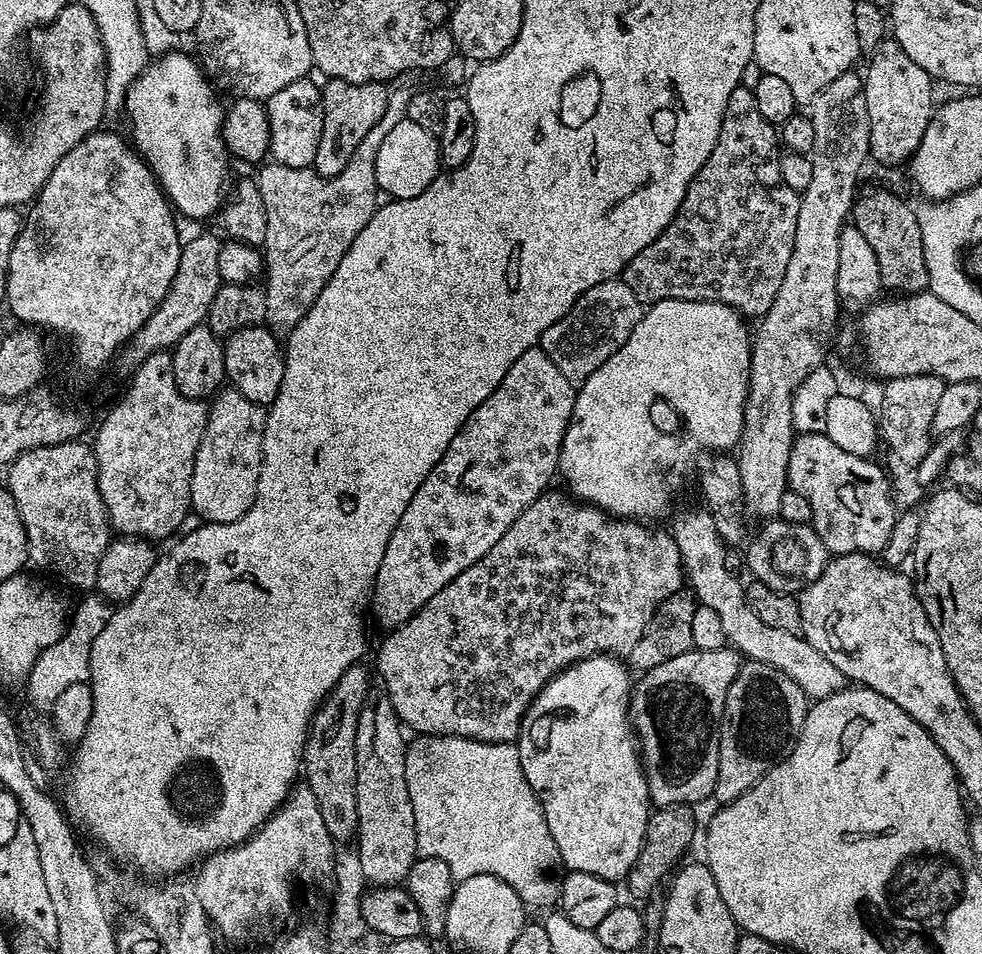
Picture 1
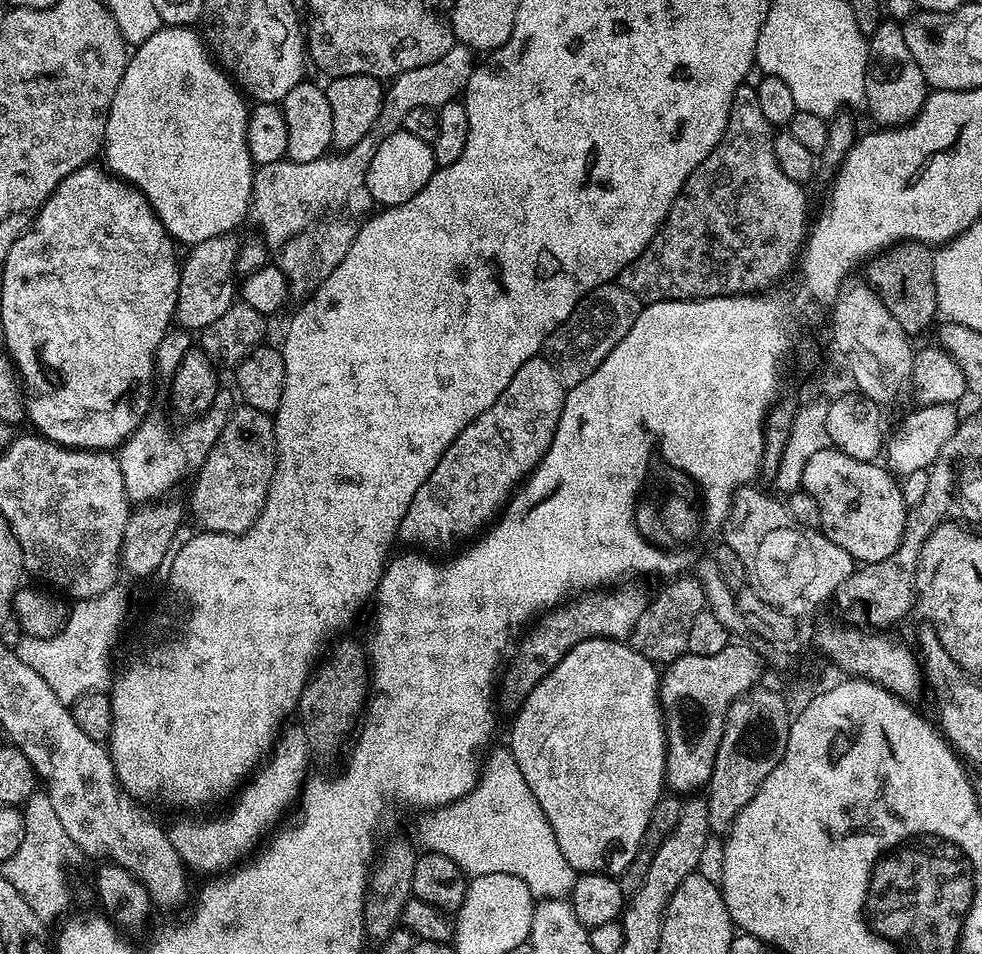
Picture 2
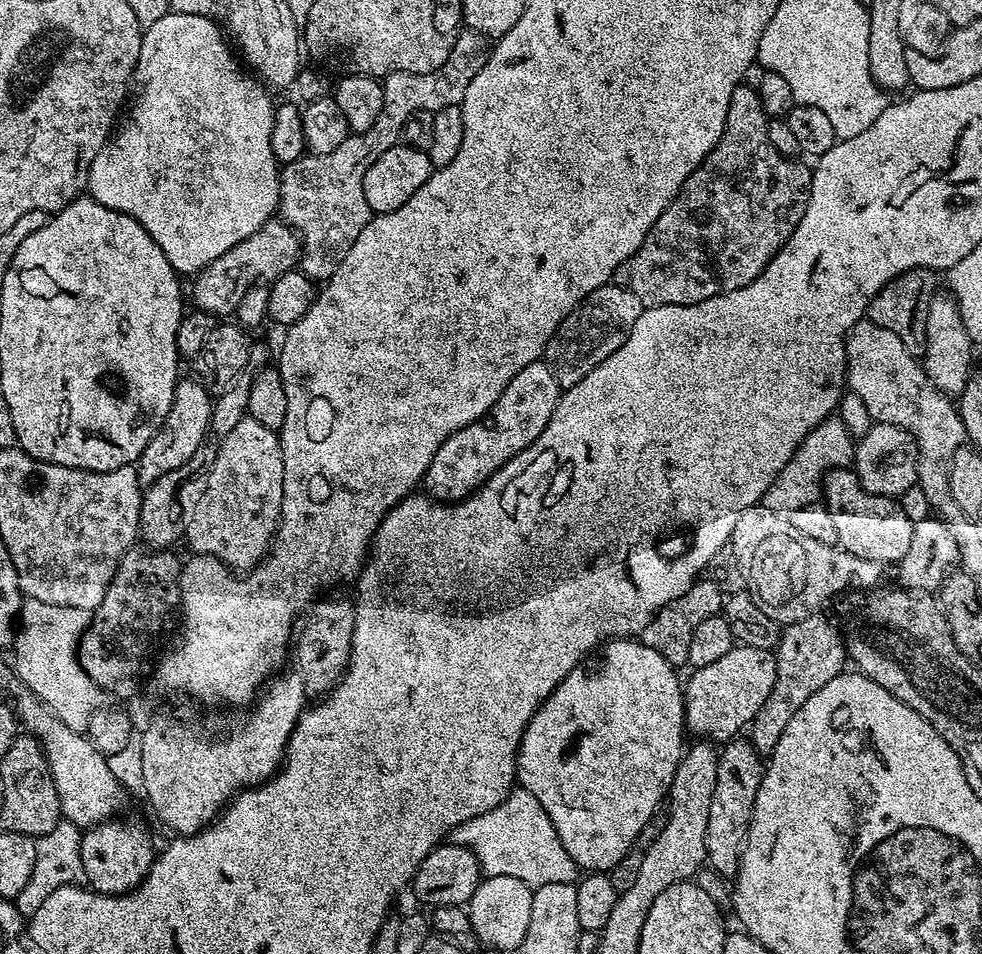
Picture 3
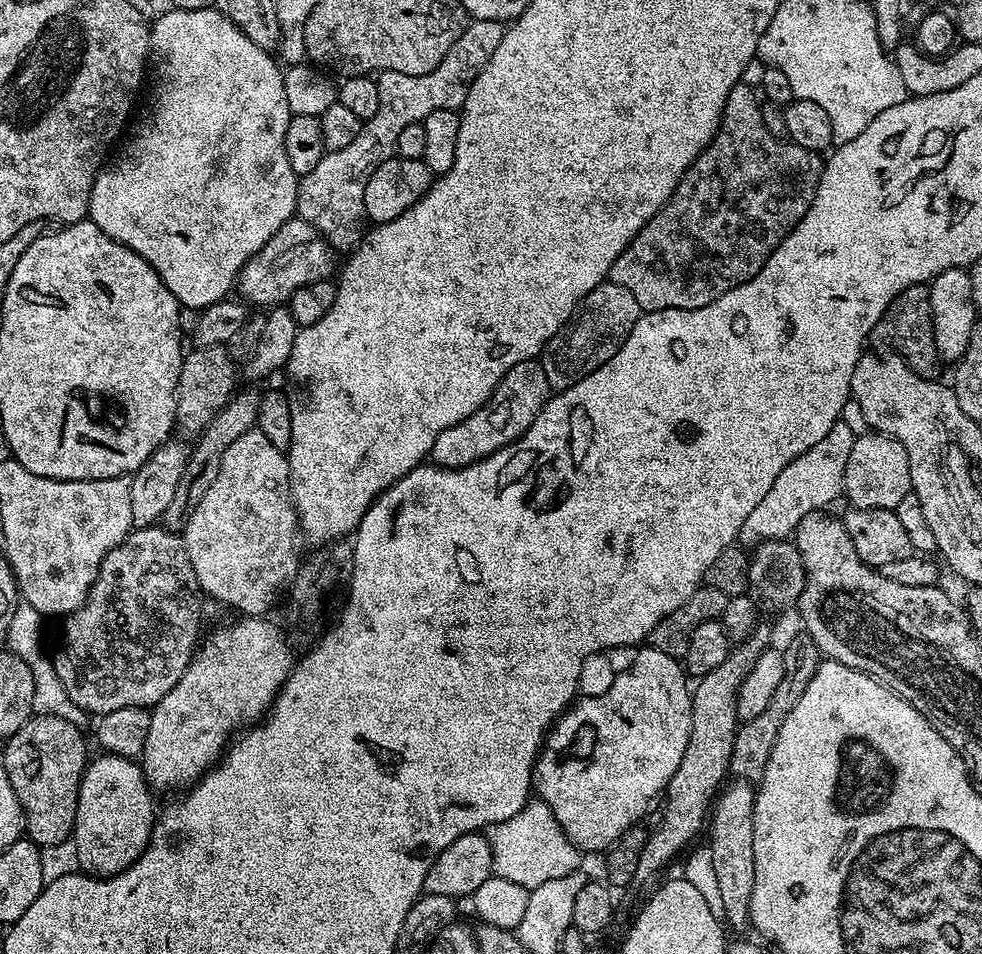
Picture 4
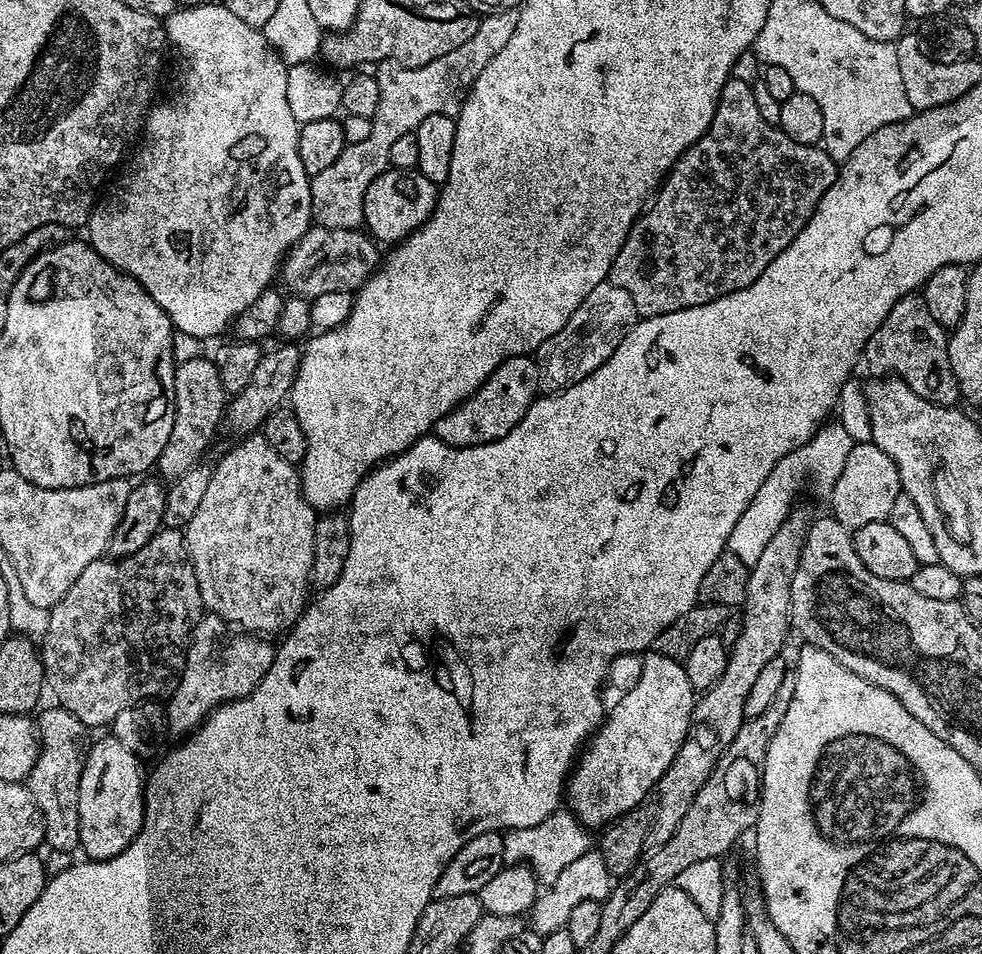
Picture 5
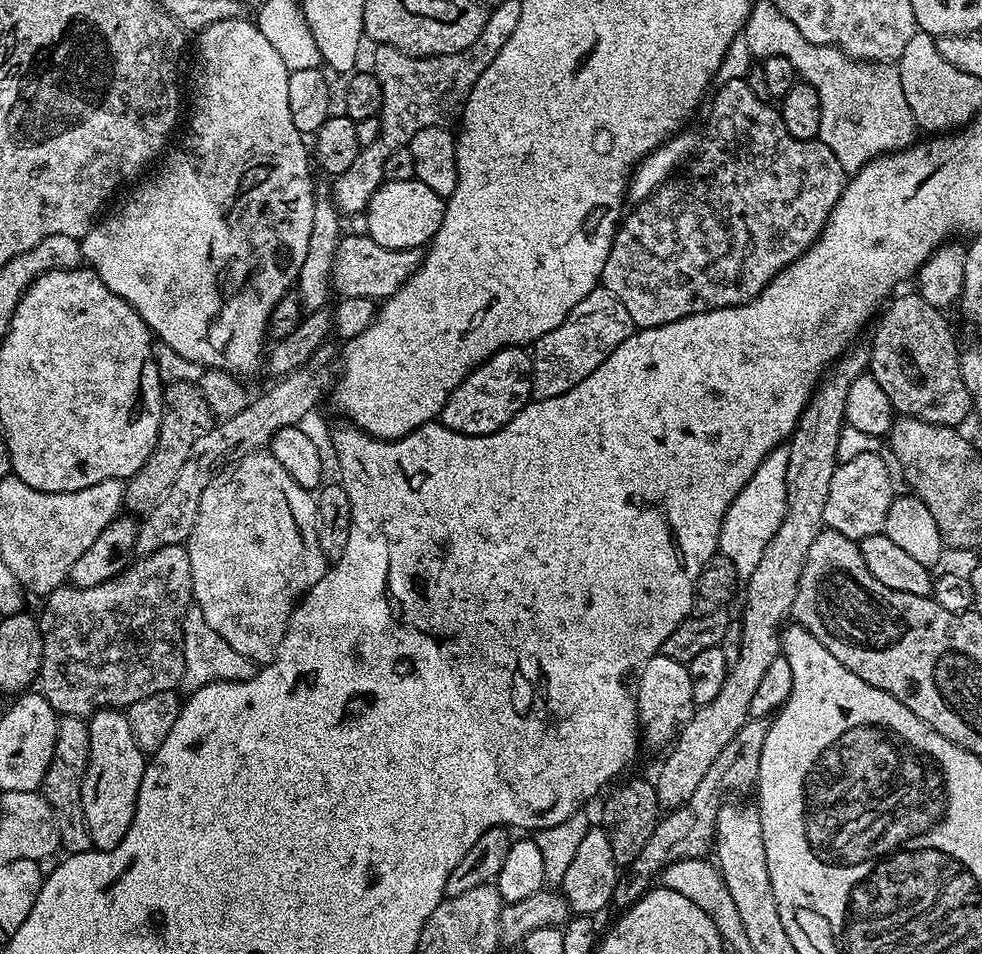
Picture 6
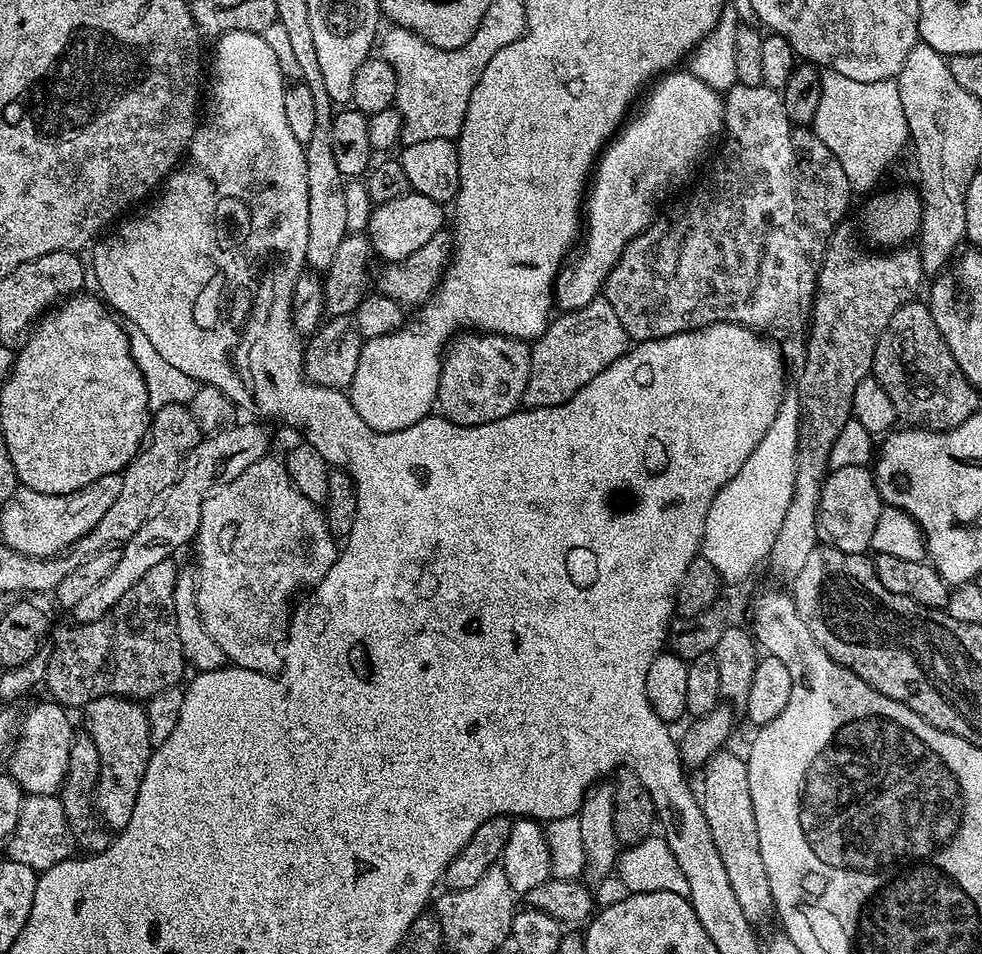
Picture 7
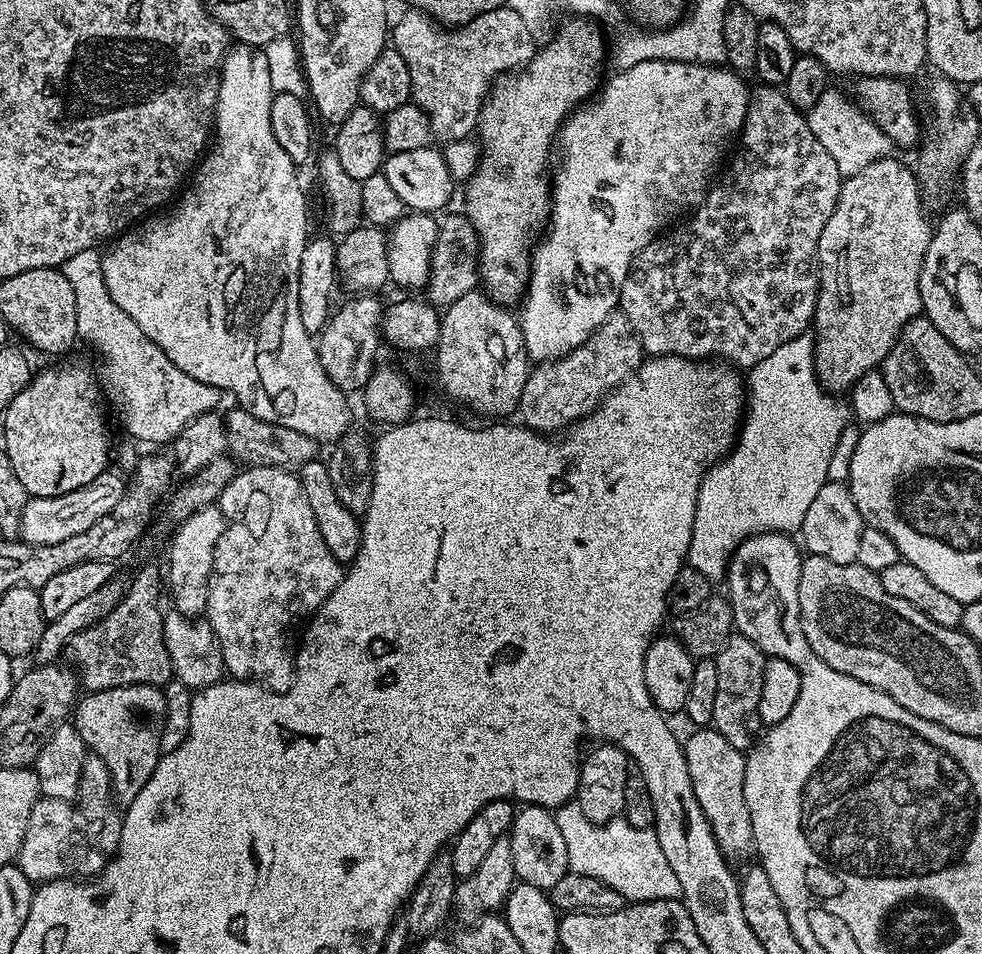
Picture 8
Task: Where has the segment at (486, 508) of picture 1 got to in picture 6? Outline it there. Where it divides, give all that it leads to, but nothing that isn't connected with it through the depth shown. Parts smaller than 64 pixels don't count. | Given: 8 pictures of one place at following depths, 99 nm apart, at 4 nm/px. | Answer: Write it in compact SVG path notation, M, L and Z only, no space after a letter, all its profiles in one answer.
M523 347L503 348L495 352L489 360L473 370L464 381L450 394L446 406L439 414L439 423L445 424L463 436L485 436L494 434L506 426L533 399L532 394L532 358Z

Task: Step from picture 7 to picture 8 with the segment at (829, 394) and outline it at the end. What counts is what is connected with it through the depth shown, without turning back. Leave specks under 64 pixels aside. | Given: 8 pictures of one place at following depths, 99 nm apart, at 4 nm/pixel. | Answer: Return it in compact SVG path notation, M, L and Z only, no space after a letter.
M892 159L870 162L866 170L858 170L858 174L841 183L834 214L830 214L830 222L822 226L822 238L818 238L816 263L820 289L814 317L816 376L833 394L847 393L865 374L879 369L906 322L922 312L920 271L934 228L931 223L928 225L928 216L924 213L926 200L915 171L902 161Z

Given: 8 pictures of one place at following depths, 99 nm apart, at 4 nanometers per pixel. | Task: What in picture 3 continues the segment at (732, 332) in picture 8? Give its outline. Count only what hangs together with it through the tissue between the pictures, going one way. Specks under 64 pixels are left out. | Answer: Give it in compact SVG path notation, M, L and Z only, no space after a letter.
M741 83L730 94L730 110L726 110L722 138L718 138L714 150L710 150L694 174L686 178L674 202L662 210L662 218L650 226L650 234L646 234L642 246L618 266L615 283L630 290L641 305L657 308L663 304L697 304L723 292L738 290L754 282L790 234L794 234L806 210L812 168L799 164L799 159L783 156L774 148L767 134L769 119L762 110L756 89Z

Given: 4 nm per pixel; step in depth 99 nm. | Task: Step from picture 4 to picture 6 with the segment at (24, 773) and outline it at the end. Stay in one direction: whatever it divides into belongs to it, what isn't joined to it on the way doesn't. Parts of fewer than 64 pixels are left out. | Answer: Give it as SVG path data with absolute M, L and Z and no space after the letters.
M79 716L63 717L56 735L54 758L50 758L50 766L46 770L42 794L52 808L56 819L56 833L60 839L60 848L68 854L87 852L92 848L90 830L86 826L86 818L82 814L82 778L86 774L89 758L90 734L87 723Z

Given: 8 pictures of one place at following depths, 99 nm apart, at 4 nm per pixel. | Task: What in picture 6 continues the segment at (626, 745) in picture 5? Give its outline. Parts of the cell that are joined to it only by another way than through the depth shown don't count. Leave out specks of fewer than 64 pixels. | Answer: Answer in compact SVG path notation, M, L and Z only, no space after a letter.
M663 654L651 656L639 669L640 685L634 688L636 714L639 727L642 729L642 740L645 745L660 748L671 745L675 741L682 725L692 717L697 707L694 693L690 691L690 674L688 665L674 662L674 658L666 658Z

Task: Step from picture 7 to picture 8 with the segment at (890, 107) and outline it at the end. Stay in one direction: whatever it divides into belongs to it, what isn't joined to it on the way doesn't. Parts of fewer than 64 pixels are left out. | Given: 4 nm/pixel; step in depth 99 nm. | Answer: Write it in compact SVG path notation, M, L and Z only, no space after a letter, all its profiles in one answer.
M835 90L824 92L820 101L807 109L806 115L810 130L814 130L814 138L818 138L830 158L838 162L841 177L847 178L858 174L858 170L866 170L870 162L885 159L891 153L888 151L893 151L894 145L871 117L857 103L845 96Z

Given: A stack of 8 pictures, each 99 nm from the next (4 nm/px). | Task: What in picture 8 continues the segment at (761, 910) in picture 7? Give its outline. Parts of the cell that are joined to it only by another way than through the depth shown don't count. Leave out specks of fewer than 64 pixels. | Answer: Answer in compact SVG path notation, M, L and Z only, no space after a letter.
M700 726L692 730L688 740L686 736L683 741L683 746L686 770L690 770L690 782L694 786L694 798L698 798L698 806L702 806L702 810L710 822L710 830L722 850L722 854L732 862L742 859L747 852L751 853L754 848L754 830L744 793L744 783L746 782L745 753L741 749L730 746L730 742L726 742L726 738L722 738L722 734L718 734L711 726Z

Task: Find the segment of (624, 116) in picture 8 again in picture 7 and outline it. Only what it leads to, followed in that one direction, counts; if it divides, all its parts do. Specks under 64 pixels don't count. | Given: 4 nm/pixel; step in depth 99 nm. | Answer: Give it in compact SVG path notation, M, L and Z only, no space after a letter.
M673 70L659 77L647 89L634 115L605 147L594 169L590 187L586 192L586 231L583 233L582 243L556 277L554 304L561 313L576 312L601 295L606 278L610 270L614 270L622 250L626 250L626 246L634 237L652 225L652 221L657 219L659 212L656 211L659 210L660 203L675 188L680 188L687 182L688 175L696 168L696 163L707 154L712 139L715 136L717 139L723 133L723 95L711 89L706 82L692 76L690 71L680 71Z

